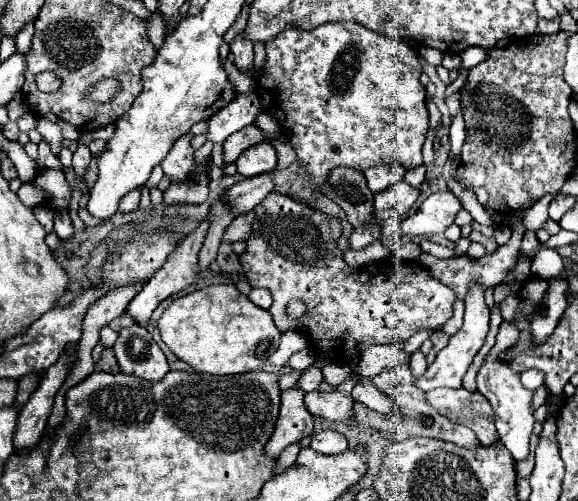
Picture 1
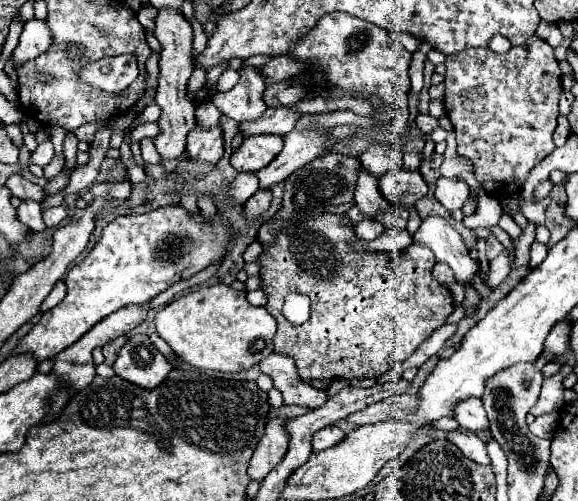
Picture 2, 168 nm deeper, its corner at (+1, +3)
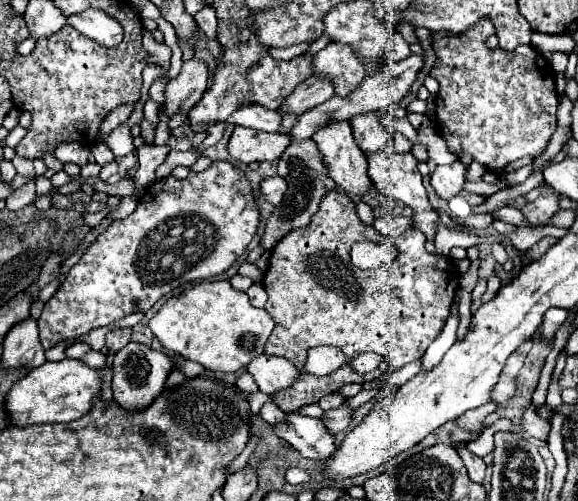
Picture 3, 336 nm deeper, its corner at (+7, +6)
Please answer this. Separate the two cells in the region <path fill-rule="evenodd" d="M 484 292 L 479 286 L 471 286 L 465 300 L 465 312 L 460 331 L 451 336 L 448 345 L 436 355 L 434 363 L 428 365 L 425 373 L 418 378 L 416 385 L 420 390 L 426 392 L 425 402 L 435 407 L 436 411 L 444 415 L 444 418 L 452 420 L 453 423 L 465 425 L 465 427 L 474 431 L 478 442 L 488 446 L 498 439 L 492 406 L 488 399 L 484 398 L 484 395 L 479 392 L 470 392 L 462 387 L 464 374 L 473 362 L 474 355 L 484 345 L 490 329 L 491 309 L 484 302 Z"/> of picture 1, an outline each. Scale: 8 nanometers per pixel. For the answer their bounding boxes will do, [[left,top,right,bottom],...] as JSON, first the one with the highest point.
[[416,286,490,392],[425,386,498,446]]

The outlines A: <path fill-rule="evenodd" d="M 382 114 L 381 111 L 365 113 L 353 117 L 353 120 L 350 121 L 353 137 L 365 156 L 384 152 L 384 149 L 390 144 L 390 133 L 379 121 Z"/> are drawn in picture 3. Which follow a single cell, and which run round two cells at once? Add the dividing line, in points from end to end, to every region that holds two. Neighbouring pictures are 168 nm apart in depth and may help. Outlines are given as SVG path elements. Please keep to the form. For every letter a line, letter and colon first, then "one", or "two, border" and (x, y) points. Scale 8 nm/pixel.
A: one

